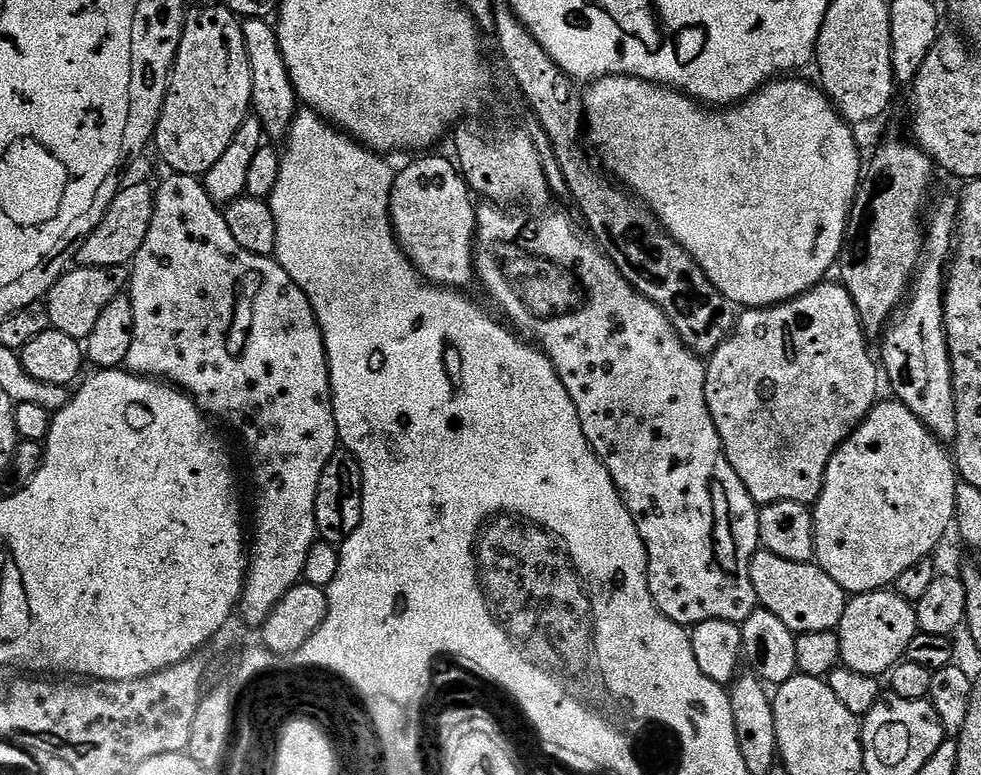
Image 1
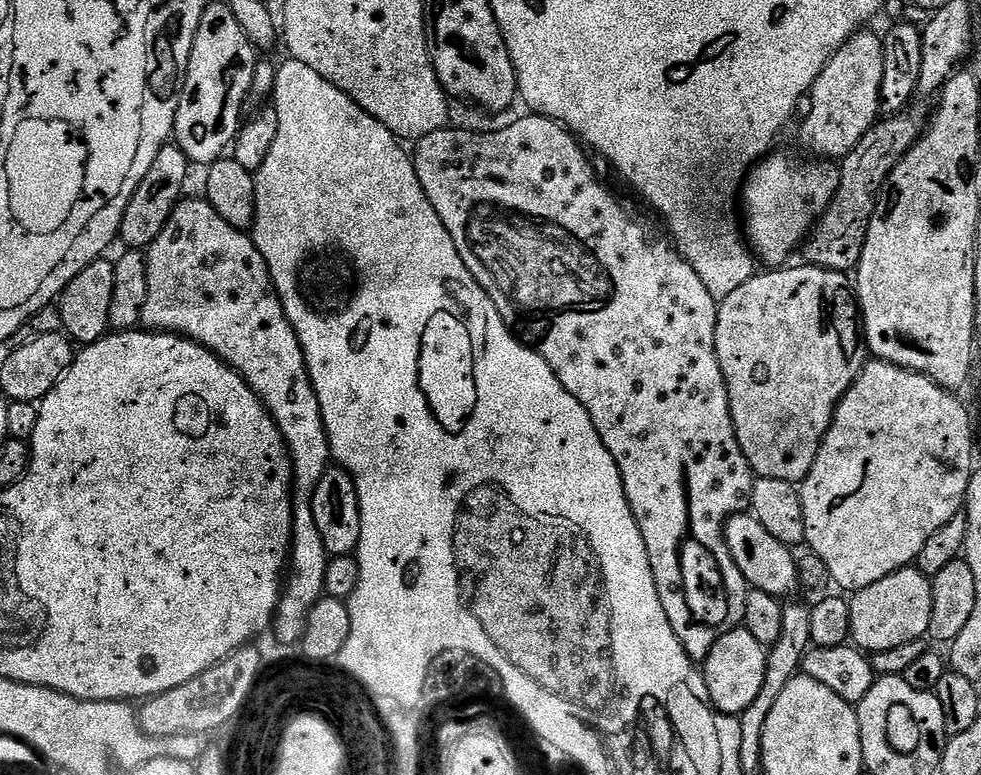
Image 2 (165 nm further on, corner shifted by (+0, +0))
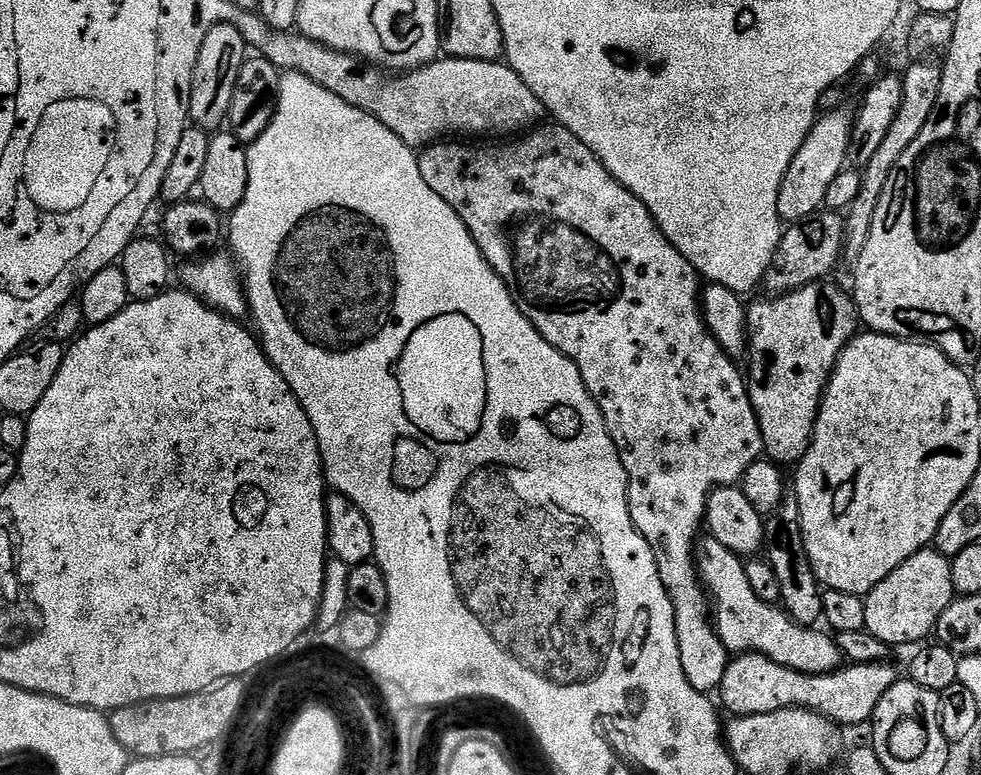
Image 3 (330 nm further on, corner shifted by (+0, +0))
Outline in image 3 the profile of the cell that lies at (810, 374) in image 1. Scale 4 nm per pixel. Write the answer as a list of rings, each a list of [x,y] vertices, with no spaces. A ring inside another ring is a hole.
[[[832,282],[808,284],[797,292],[756,300],[746,308],[748,397],[760,423],[767,459],[781,466],[795,465],[811,446],[828,379],[840,351],[857,335],[861,323],[855,299],[828,283]]]

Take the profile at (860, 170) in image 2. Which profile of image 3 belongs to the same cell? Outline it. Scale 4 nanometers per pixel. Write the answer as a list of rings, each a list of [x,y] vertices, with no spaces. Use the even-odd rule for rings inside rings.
[[[821,210],[809,220],[797,220],[789,223],[783,229],[780,237],[780,245],[772,259],[772,265],[768,268],[768,273],[765,274],[762,281],[762,288],[765,288],[769,297],[775,298],[784,296],[787,292],[797,292],[800,288],[806,287],[808,284],[814,284],[823,281],[836,268],[836,263],[839,262],[840,256],[842,260],[842,253],[846,248],[846,241],[844,238],[844,221],[843,215],[835,216],[829,210]]]

